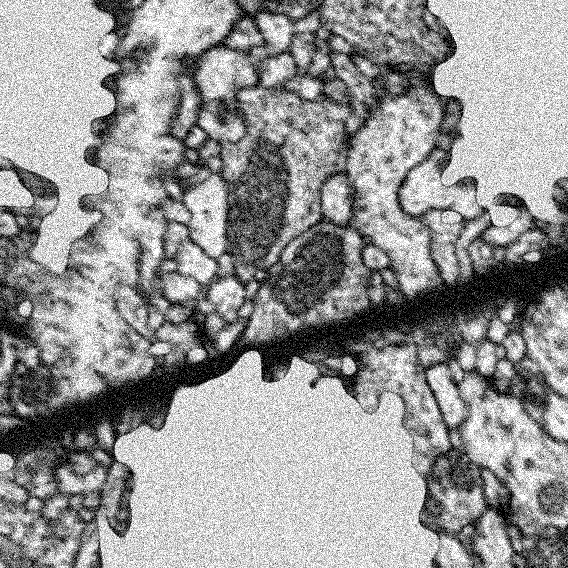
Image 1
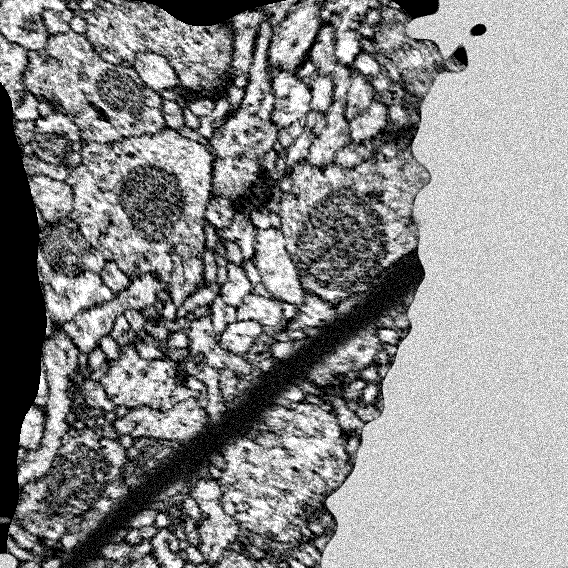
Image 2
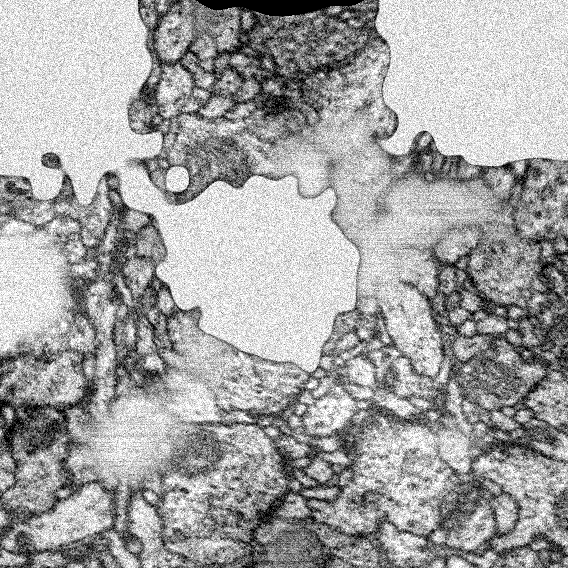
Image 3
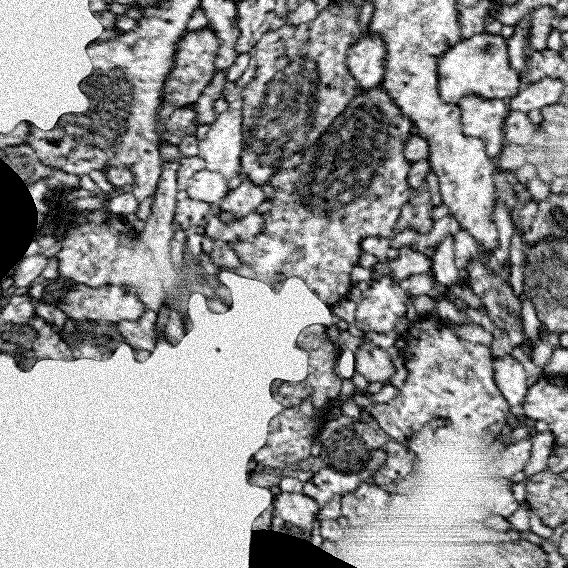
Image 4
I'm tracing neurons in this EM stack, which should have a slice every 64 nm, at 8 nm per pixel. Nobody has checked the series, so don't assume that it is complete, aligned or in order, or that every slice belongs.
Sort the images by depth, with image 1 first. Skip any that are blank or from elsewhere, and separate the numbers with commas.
1, 4, 3, 2

